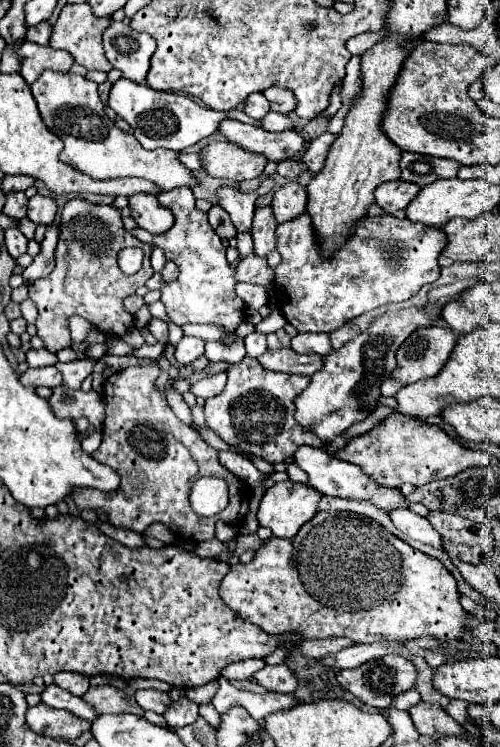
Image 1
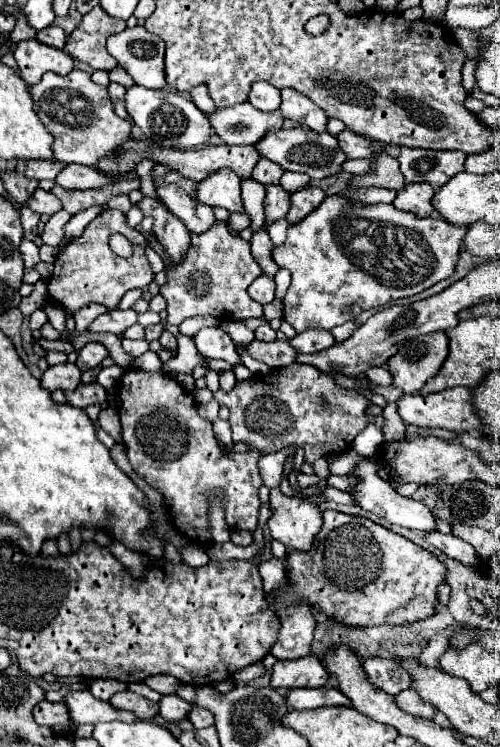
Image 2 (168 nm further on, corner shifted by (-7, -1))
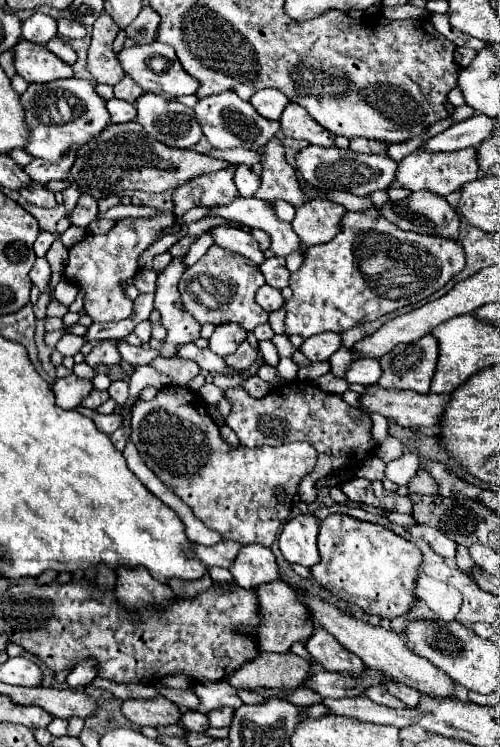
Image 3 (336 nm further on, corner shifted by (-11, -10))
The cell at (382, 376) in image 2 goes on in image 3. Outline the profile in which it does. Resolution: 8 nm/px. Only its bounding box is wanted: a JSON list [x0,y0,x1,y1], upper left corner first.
[345,358,381,384]

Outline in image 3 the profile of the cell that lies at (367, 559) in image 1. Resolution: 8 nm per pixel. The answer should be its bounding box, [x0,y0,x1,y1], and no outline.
[311,514,419,618]

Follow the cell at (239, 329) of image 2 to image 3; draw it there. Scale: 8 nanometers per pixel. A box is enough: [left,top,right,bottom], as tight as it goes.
[259,340,280,367]

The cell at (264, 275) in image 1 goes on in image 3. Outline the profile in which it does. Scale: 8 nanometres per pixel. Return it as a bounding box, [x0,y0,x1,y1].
[261,256,289,288]

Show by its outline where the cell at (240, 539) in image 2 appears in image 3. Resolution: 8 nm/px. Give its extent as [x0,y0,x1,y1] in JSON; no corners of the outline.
[195,540,241,568]

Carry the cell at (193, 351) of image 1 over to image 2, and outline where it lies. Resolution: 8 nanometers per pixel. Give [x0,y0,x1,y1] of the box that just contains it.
[195,327,241,365]

